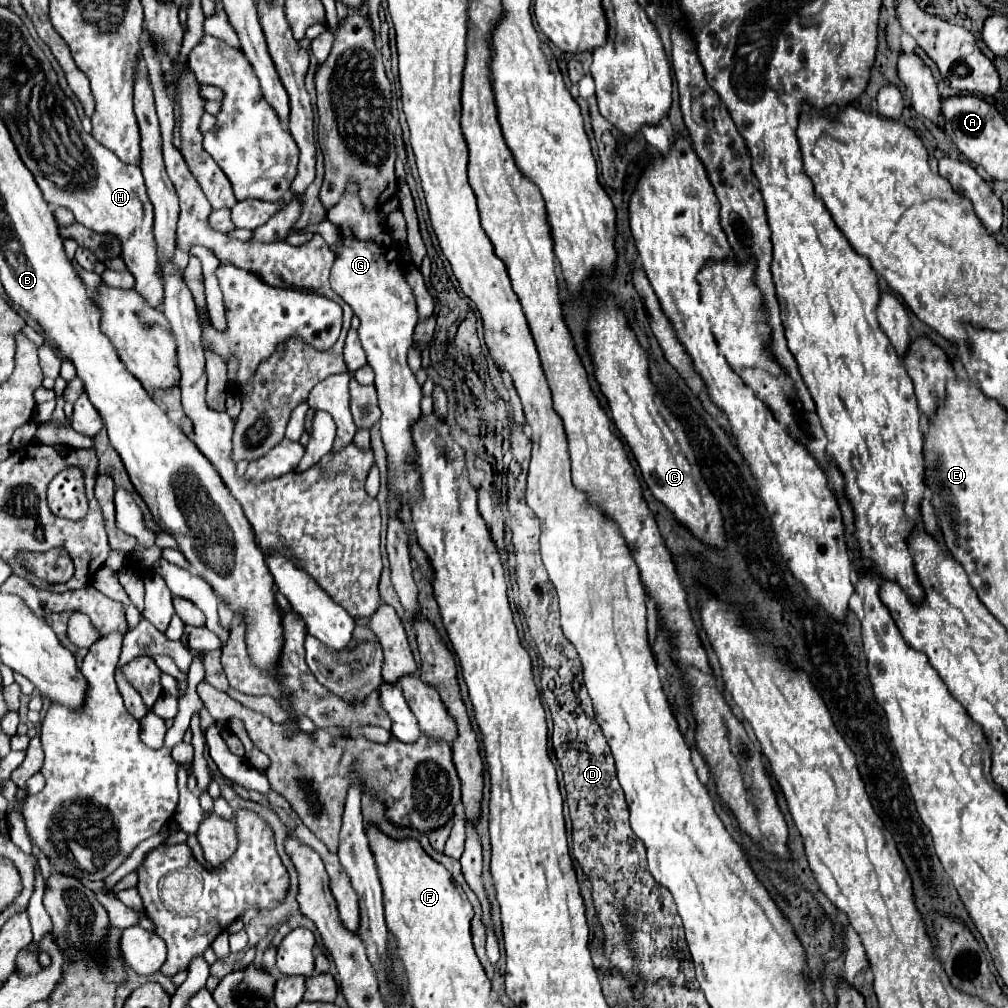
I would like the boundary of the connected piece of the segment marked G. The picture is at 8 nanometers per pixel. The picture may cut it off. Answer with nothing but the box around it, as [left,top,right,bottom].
[327,183,421,525]

